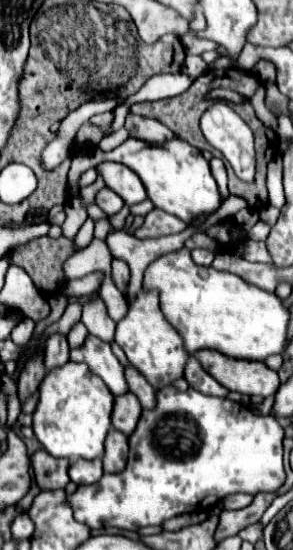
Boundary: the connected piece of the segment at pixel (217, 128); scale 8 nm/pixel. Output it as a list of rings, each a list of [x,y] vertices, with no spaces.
[[[214,103],[202,115],[200,127],[206,141],[230,161],[238,179],[254,181],[254,135],[246,121],[230,105]]]

